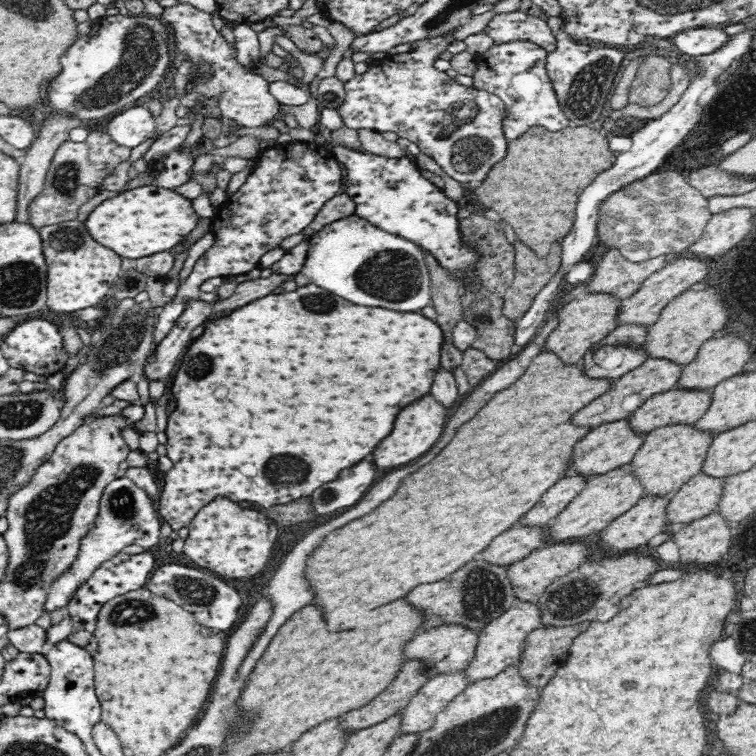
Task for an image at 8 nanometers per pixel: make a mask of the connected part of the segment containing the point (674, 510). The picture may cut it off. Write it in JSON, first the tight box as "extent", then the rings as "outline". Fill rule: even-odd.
{"extent":[666,473,723,524],"outline":[[[698,473],[685,482],[666,504],[666,522],[688,524],[716,511],[723,479]]]}

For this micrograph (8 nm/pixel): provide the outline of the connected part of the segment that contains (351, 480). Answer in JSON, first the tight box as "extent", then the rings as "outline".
{"extent":[311,460,376,514],"outline":[[[368,460],[358,462],[354,468],[348,468],[346,472],[342,472],[342,476],[338,476],[338,480],[332,480],[330,484],[324,484],[322,488],[318,488],[318,492],[311,494],[311,506],[317,514],[334,514],[334,512],[344,512],[348,506],[354,506],[370,488],[370,484],[376,478],[376,466]]]}

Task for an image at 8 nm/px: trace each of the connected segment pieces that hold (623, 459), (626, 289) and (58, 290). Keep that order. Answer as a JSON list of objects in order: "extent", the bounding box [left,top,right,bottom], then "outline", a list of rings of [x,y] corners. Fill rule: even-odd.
[{"extent":[566,419,644,478],"outline":[[[626,419],[601,424],[598,428],[590,430],[584,436],[584,440],[580,440],[578,446],[574,446],[574,454],[572,454],[572,460],[568,464],[566,474],[582,475],[582,477],[590,478],[628,464],[634,458],[634,454],[638,452],[638,448],[642,446],[644,436],[644,433],[634,433]]]},{"extent":[585,249,666,300],"outline":[[[610,249],[593,269],[585,283],[586,294],[602,293],[618,300],[632,296],[640,284],[666,265],[665,256],[637,263],[624,259],[616,249]]]},{"extent":[36,219,122,313],"outline":[[[76,219],[60,224],[50,224],[42,228],[36,228],[40,235],[44,260],[47,268],[47,286],[46,286],[46,306],[54,312],[71,313],[84,308],[98,306],[110,291],[112,282],[121,272],[120,262],[122,258],[118,257],[116,252],[105,248],[95,242],[86,231],[84,223]]]}]

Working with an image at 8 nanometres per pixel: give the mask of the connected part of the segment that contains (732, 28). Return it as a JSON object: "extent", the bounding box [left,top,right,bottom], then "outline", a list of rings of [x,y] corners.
{"extent":[671,22,746,57],"outline":[[[740,22],[721,27],[710,26],[688,29],[684,32],[679,32],[671,42],[673,42],[673,48],[675,50],[684,52],[688,56],[694,57],[710,54],[710,52],[718,50],[728,40],[728,36],[742,32],[746,28],[744,23]]]}

